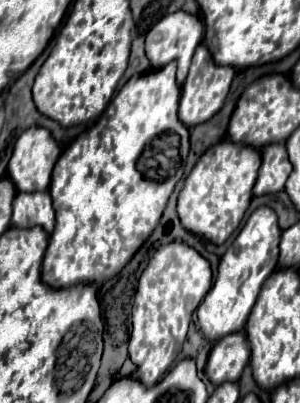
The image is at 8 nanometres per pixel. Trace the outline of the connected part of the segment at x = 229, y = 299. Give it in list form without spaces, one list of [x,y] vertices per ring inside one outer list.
[[[259,207],[245,227],[239,231],[227,253],[221,257],[217,279],[211,291],[205,295],[203,303],[197,309],[197,319],[201,327],[201,335],[215,343],[229,333],[237,333],[245,329],[247,317],[257,301],[257,295],[265,283],[265,279],[275,271],[279,257],[279,237],[281,229],[277,225],[277,215],[269,207]]]

